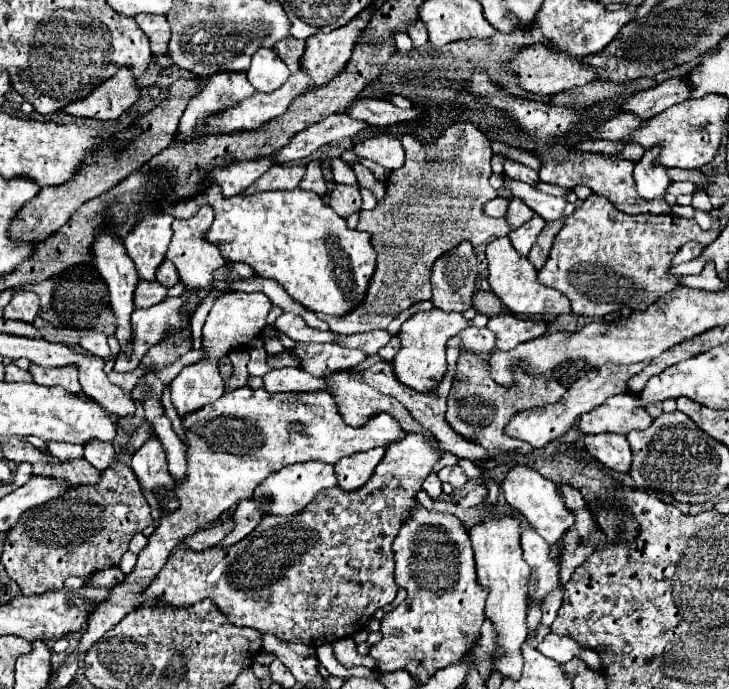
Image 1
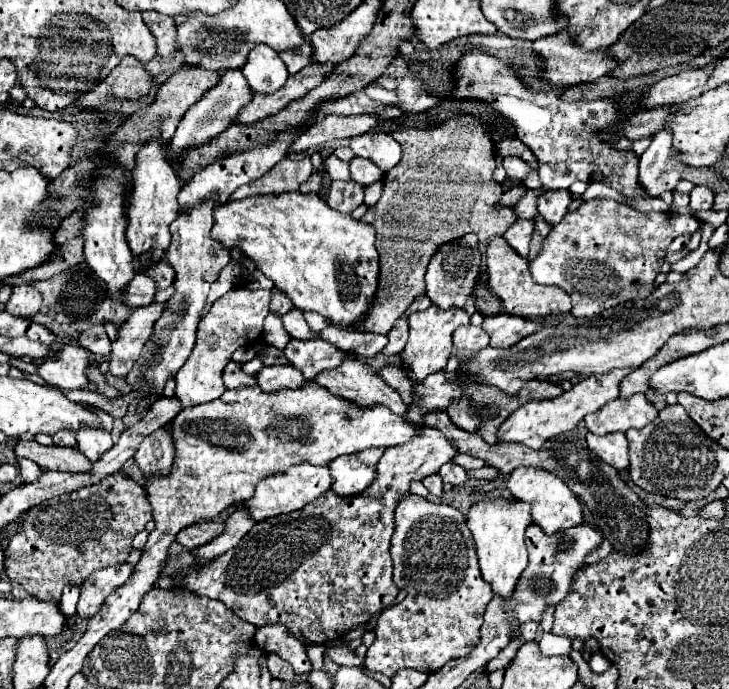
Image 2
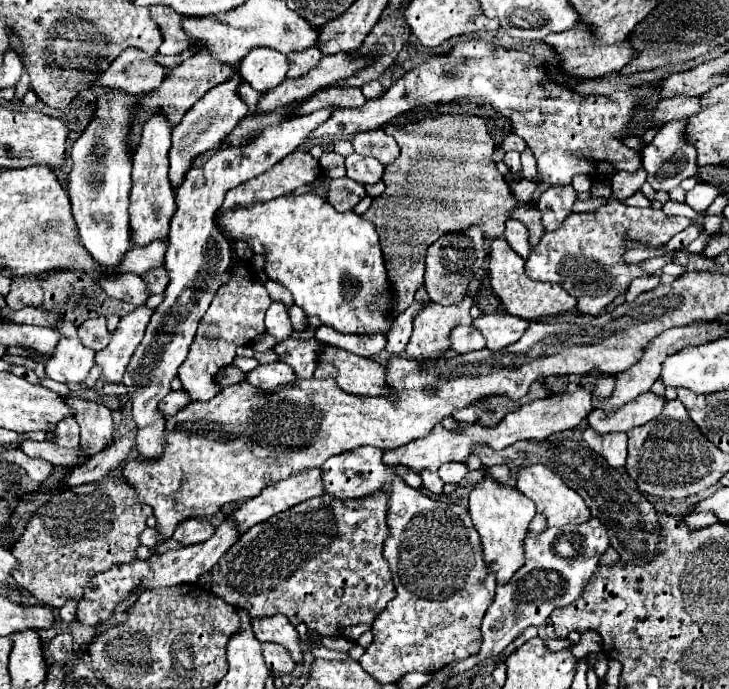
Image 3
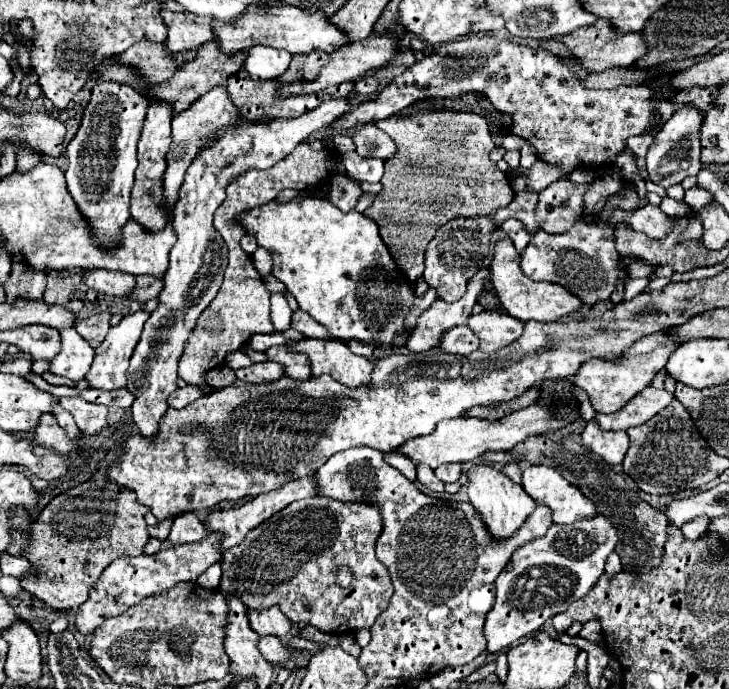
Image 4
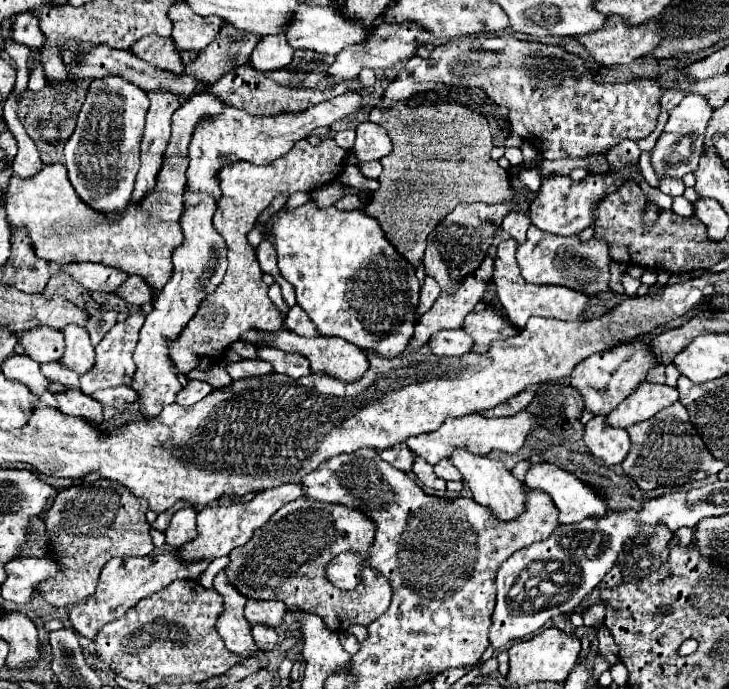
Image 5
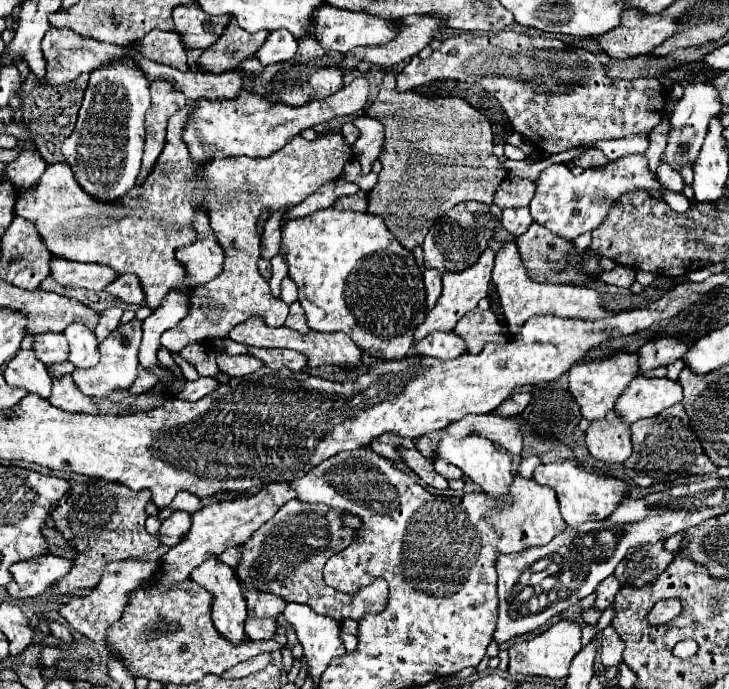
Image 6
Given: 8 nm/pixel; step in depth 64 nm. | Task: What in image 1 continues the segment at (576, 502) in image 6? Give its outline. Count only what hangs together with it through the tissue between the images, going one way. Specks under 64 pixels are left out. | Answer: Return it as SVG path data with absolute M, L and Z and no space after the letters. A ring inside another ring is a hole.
M512 466L506 474L506 478L502 480L502 490L506 496L506 502L514 508L516 514L520 514L522 518L528 520L528 524L532 528L538 530L540 536L544 536L544 540L552 546L552 556L558 554L556 548L556 540L574 526L574 510L570 510L564 502L564 496L560 492L560 484L556 484L554 480L544 478L542 474L538 474L532 468L526 466Z

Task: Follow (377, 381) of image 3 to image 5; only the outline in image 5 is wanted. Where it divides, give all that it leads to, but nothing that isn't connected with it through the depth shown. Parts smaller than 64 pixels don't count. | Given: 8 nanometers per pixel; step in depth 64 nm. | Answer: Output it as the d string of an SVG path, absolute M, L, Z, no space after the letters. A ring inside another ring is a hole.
M252 328L248 332L244 332L244 336L240 336L242 342L248 342L252 346L258 344L266 344L266 346L276 346L284 352L300 352L310 360L310 368L312 372L328 372L330 376L342 380L342 382L354 382L358 380L366 370L368 370L368 360L362 352L362 348L356 348L354 344L348 344L348 340L340 340L338 336L314 336L314 338L304 338L298 336L292 330L280 328L276 332L258 332L258 328Z

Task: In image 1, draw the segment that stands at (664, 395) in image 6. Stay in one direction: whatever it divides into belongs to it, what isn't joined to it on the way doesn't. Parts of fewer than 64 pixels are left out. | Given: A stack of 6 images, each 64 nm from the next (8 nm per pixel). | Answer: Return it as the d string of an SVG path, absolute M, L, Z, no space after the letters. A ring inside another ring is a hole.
M630 392L612 396L600 408L580 418L580 430L584 434L628 434L630 430L646 430L654 418L646 412L646 408L638 406L638 400L640 398Z

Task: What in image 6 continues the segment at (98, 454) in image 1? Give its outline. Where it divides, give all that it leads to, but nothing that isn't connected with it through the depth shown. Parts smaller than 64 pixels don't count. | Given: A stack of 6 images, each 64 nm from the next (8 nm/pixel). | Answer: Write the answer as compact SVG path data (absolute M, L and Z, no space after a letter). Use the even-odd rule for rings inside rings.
M66 374L62 378L52 380L52 394L48 398L54 406L64 408L66 412L88 412L98 414L98 408L94 404L94 398L84 396L76 386L72 384L72 378Z

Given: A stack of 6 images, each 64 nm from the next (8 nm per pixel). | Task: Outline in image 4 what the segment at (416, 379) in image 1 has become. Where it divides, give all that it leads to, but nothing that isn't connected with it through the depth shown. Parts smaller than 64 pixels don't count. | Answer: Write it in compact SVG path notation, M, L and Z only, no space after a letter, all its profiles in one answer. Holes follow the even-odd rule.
M480 268L476 272L476 276L472 276L472 280L468 282L466 294L460 300L448 304L438 298L428 310L424 310L422 316L418 318L416 328L410 334L410 340L406 342L408 350L426 352L426 350L438 346L442 332L454 328L454 326L466 324L468 316L472 314L472 306L476 304L480 292L484 288L484 280L488 276L490 276L490 268Z

